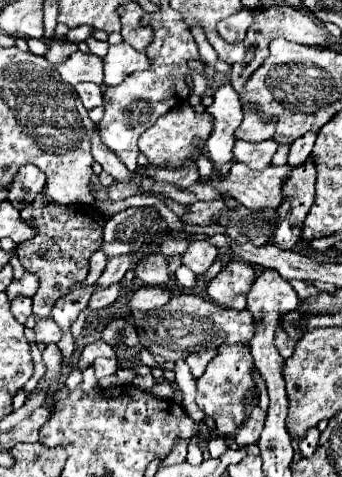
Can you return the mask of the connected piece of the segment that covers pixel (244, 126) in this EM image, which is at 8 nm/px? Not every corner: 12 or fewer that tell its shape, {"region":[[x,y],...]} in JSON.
{"region":[[255,110],[234,133],[236,140],[263,142],[273,136],[273,120],[263,124]]}

